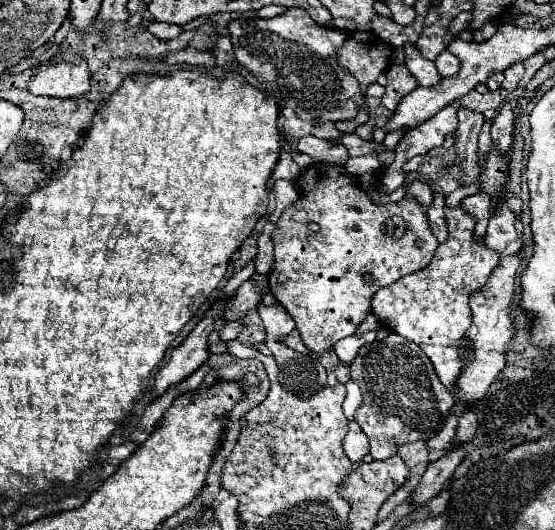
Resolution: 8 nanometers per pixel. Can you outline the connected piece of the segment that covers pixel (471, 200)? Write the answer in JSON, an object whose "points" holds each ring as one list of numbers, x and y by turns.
{"points":[[477,193,477,195,465,197,465,199,463,199,463,207,465,207,467,213,475,215,475,219,477,219,475,237,477,237,477,239,479,239,479,235,483,237,483,235,485,235,485,229,487,229,489,215,491,215,491,195]]}

